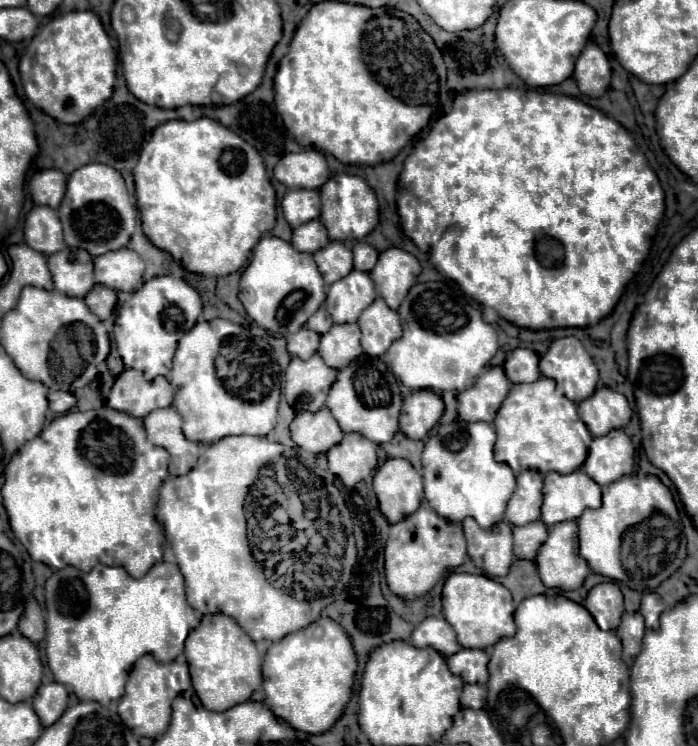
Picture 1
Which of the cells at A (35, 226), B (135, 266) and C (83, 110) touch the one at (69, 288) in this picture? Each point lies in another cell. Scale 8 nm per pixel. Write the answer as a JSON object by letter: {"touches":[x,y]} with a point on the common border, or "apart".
{"A":{"touches":[56,251]},"B":{"touches":[93,270]},"C":"apart"}

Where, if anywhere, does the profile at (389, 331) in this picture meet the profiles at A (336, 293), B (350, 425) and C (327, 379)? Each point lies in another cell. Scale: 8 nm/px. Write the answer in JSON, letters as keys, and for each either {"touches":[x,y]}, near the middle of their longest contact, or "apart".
{"A":{"touches":[365,308]},"B":{"touches":[372,356]},"C":"apart"}

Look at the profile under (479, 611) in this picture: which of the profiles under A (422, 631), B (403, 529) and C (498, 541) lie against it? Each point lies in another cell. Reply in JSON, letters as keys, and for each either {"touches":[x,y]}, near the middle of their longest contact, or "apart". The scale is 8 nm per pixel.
{"A":{"touches":[453,629]},"B":{"touches":[447,574]},"C":{"touches":[488,575]}}

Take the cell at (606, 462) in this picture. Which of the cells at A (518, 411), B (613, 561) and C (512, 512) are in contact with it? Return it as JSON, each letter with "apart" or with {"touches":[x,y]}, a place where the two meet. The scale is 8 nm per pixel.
{"A":{"touches":[588,452]},"B":{"touches":[618,479]},"C":"apart"}

